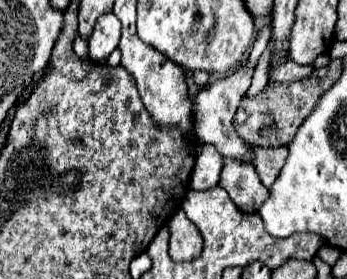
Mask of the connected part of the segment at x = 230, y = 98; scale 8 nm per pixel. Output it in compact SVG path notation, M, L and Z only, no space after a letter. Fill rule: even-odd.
M267 25L259 31L253 47L251 47L251 57L247 59L247 65L243 65L239 71L235 71L229 77L223 77L223 79L217 79L211 85L205 85L199 91L199 95L193 99L193 103L195 103L195 135L199 137L201 143L215 145L223 157L239 157L239 159L251 163L251 157L247 157L247 143L243 139L239 139L235 129L233 129L233 117L235 117L235 111L237 111L241 99L245 97L245 91L251 85L255 65L257 65L261 53L265 51L265 47L267 47L269 29L271 29L271 25Z

